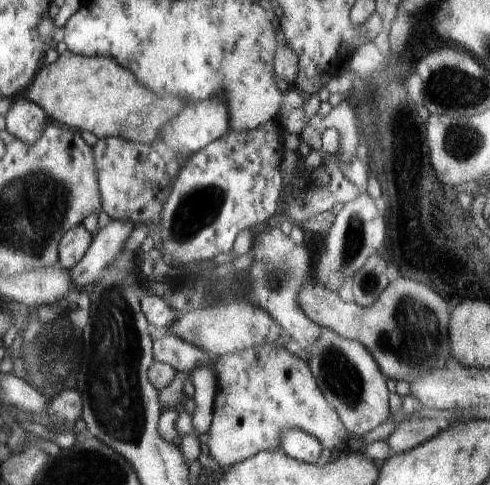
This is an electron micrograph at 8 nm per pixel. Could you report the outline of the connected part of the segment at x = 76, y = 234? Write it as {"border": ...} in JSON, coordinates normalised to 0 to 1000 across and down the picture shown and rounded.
{"border":[[[161,460],[143,470],[124,495],[124,536],[120,546],[135,555],[157,551],[180,524],[180,507],[188,507],[188,482]]]}

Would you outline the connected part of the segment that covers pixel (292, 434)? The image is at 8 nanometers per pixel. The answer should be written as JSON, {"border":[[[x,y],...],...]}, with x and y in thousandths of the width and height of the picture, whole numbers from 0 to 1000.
{"border":[[[614,885],[578,889],[571,918],[571,932],[602,948],[637,959],[653,953],[653,932],[657,932],[659,918],[645,901],[633,899],[631,893],[618,891]]]}

